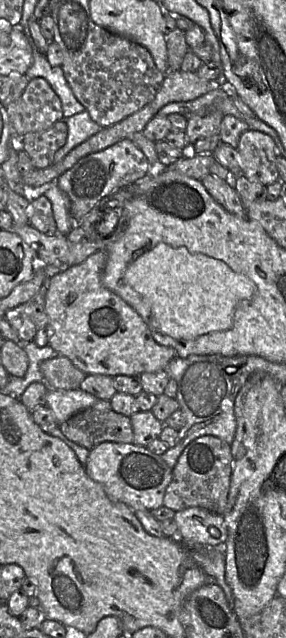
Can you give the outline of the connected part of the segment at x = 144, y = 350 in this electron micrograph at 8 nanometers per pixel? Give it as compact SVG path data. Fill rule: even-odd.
M98 250L82 263L48 279L45 297L48 345L86 375L113 378L166 370L175 350L158 344L142 317L103 285L106 260L106 251Z

